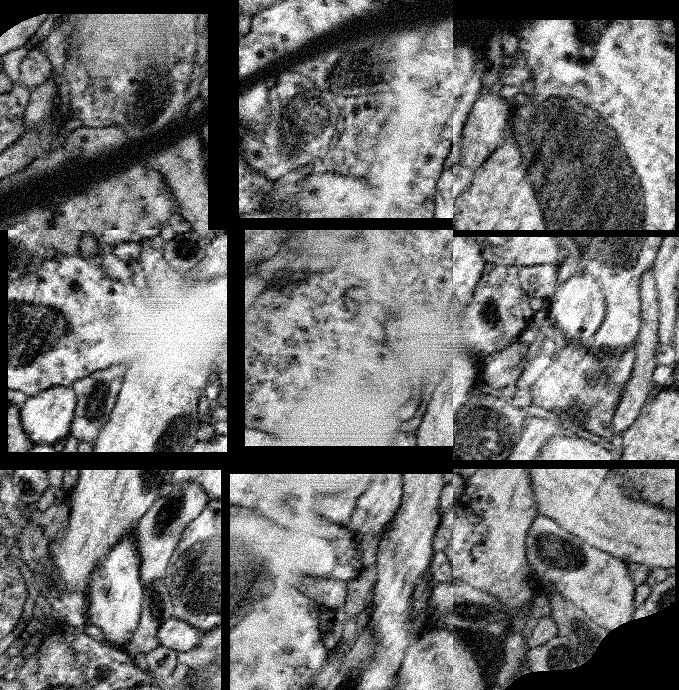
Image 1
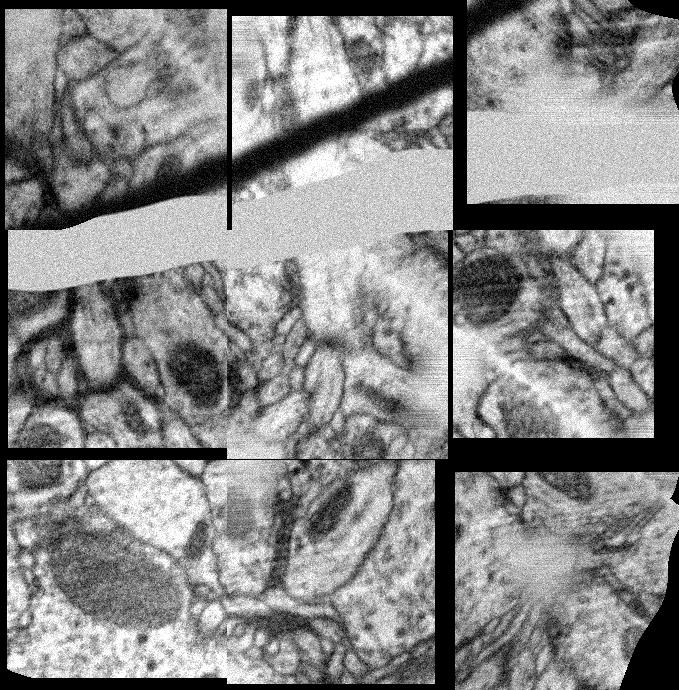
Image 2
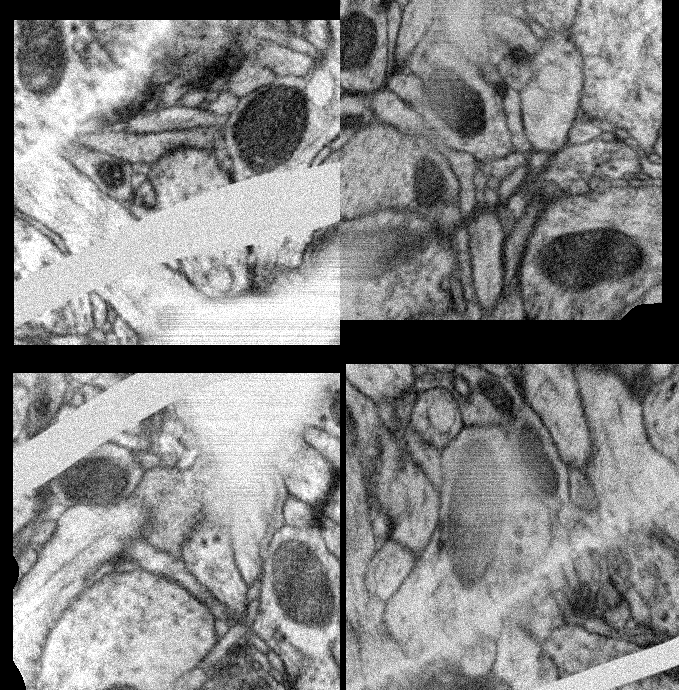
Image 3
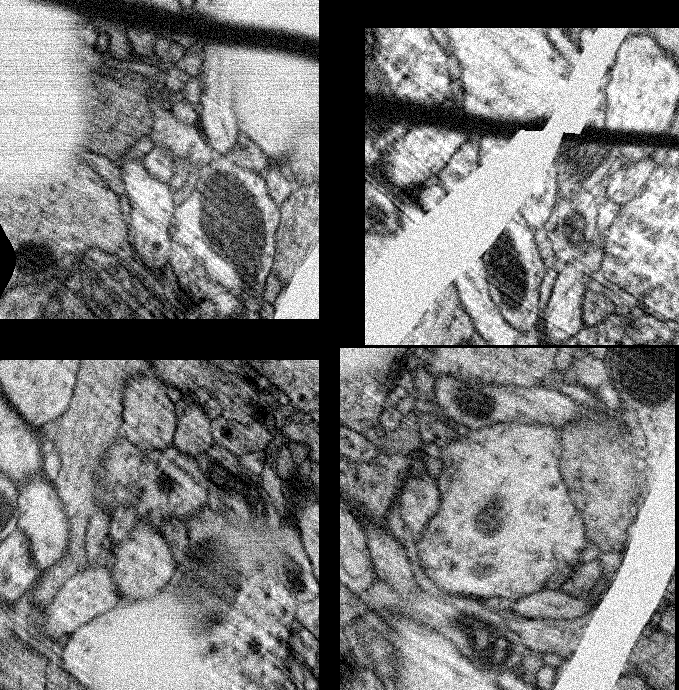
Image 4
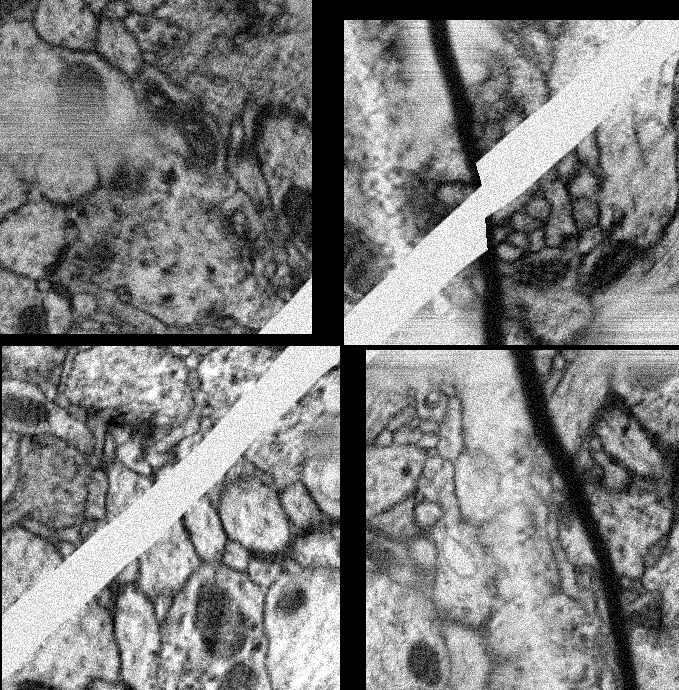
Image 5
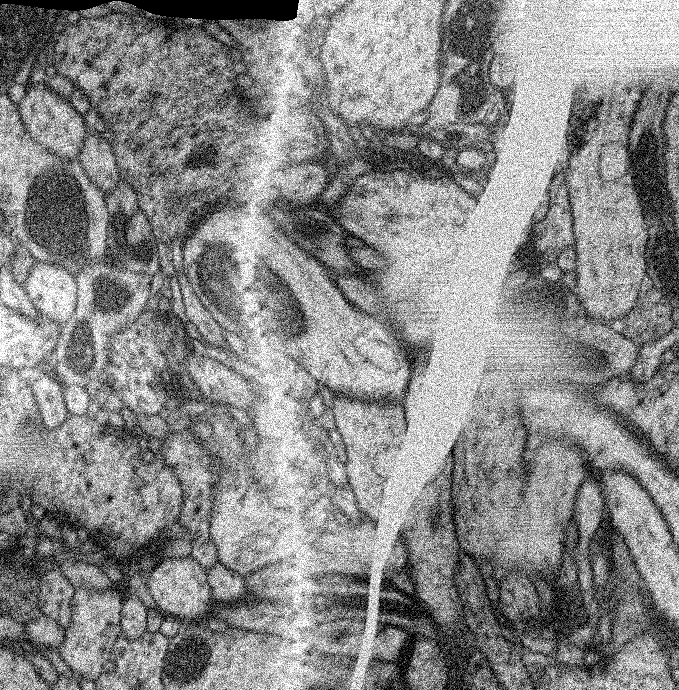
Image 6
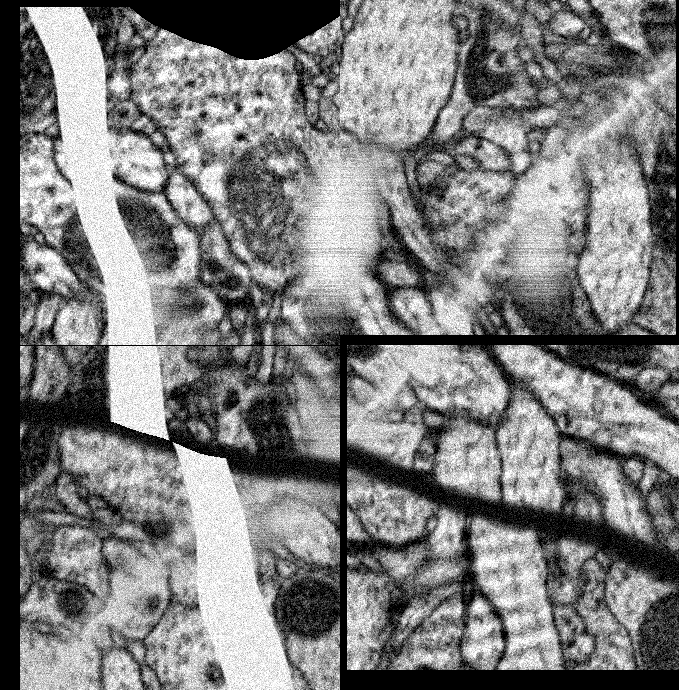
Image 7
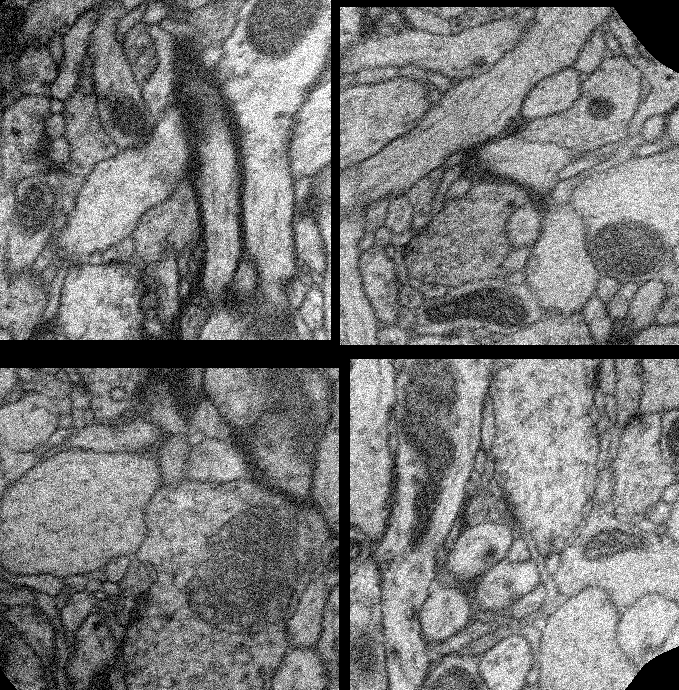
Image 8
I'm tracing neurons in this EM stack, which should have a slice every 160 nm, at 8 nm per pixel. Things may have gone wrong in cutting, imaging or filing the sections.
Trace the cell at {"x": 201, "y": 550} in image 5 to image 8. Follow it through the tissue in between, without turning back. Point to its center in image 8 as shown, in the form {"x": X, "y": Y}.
{"x": 642, "y": 310}

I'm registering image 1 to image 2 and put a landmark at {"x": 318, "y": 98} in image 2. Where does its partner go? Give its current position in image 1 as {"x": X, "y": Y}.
{"x": 153, "y": 419}

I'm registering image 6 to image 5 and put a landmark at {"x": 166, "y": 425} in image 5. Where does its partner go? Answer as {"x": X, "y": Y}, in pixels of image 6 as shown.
{"x": 127, "y": 522}

